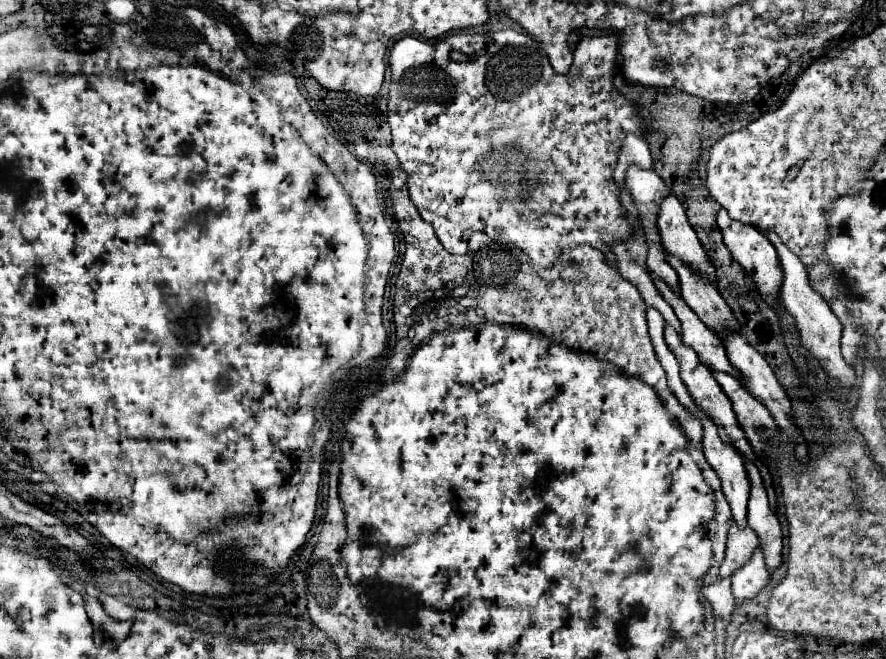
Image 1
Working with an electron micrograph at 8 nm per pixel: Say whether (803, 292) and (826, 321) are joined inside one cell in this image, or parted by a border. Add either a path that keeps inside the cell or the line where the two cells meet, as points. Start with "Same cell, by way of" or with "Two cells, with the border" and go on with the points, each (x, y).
Same cell, by way of (814, 305)

